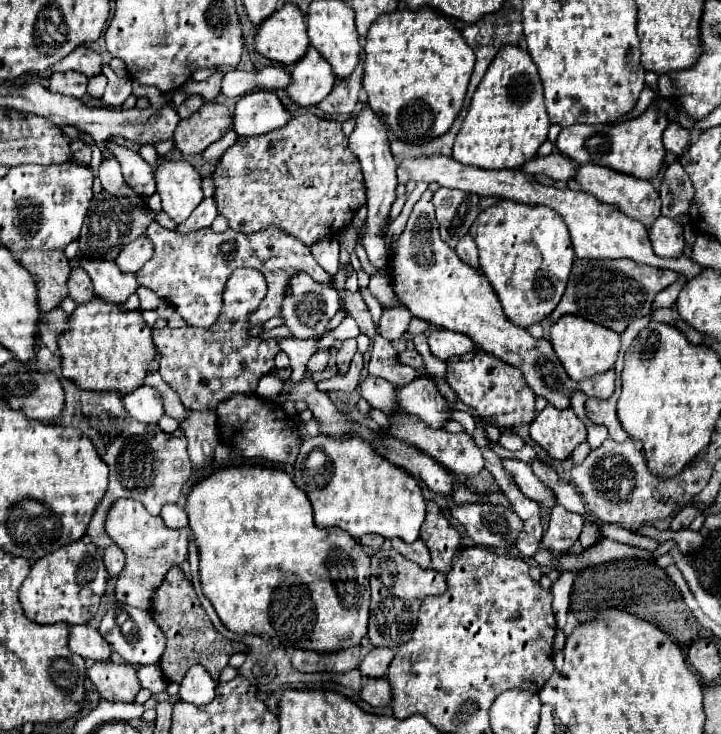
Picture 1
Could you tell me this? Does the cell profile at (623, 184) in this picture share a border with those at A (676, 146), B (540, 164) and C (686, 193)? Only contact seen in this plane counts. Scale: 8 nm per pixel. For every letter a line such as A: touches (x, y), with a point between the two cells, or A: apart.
A: apart
B: touches (574, 171)
C: touches (660, 199)

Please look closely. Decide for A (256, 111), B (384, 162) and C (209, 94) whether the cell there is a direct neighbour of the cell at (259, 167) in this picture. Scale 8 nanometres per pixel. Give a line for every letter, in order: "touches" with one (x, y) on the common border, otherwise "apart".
A: touches (266, 132)
B: touches (360, 168)
C: apart

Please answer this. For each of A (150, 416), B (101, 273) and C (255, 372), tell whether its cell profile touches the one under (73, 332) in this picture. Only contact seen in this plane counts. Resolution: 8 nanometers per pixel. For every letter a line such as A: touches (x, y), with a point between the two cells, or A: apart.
A: touches (132, 389)
B: touches (106, 300)
C: touches (153, 342)

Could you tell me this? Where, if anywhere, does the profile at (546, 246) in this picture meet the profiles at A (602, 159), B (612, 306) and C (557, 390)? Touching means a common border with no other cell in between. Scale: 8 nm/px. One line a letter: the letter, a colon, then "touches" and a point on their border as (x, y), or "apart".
A: apart
B: touches (564, 289)
C: touches (500, 303)

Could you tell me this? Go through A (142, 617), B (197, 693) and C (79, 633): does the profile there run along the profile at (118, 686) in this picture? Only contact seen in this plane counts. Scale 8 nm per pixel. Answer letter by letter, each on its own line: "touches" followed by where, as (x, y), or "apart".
A: touches (130, 664)
B: apart
C: touches (98, 660)

